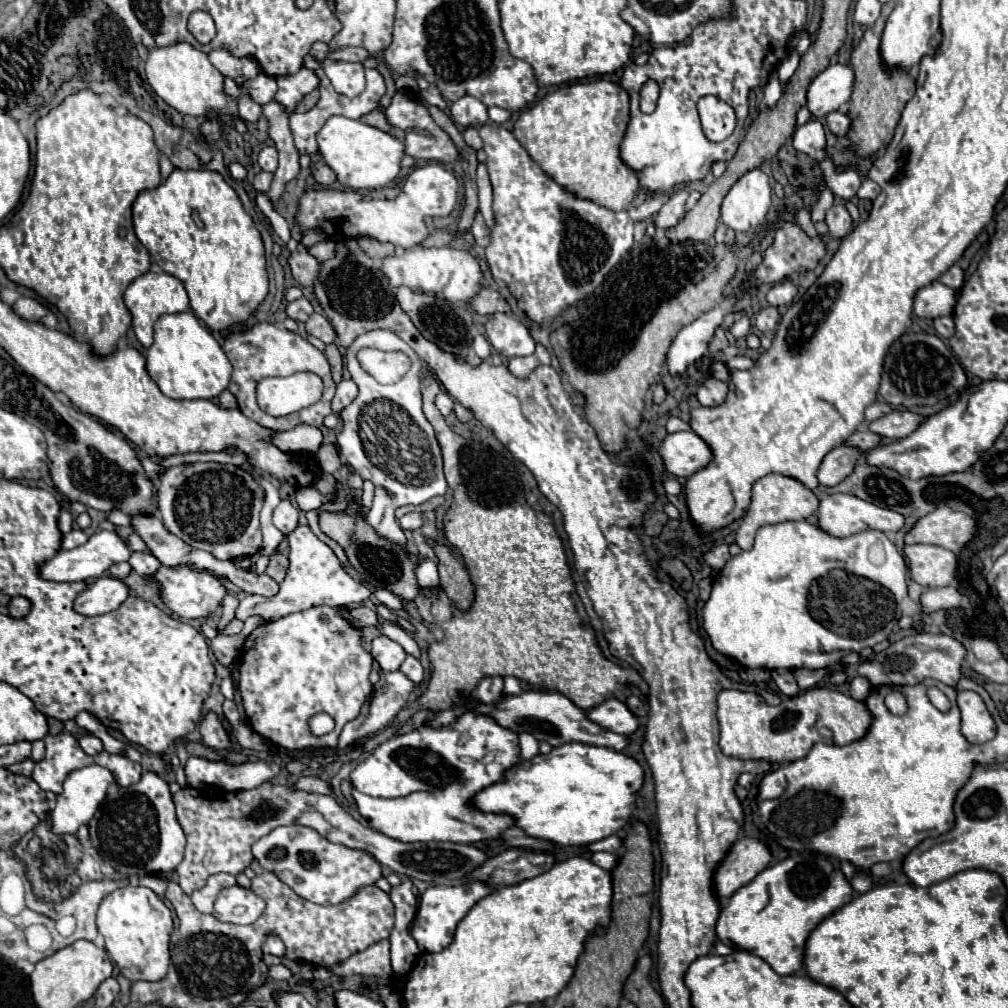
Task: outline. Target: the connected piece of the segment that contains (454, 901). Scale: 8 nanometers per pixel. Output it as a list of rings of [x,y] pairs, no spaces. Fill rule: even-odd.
[[[456,882],[450,886],[430,886],[422,896],[420,896],[420,906],[416,912],[416,918],[412,922],[412,938],[416,940],[418,948],[424,952],[442,952],[452,940],[458,922],[468,914],[468,910],[486,894],[490,894],[494,888],[484,884],[484,882]]]

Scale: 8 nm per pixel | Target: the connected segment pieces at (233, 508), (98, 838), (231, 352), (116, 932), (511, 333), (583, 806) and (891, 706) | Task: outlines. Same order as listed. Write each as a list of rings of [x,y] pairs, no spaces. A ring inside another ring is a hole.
[[[198,462],[166,468],[156,490],[156,512],[168,532],[186,544],[214,554],[218,560],[252,556],[260,550],[260,510],[264,488],[244,468],[234,464]]]
[[[144,772],[140,782],[128,788],[112,784],[88,828],[92,846],[100,858],[126,878],[174,872],[184,858],[186,838],[176,820],[172,794],[168,784],[154,772]]]
[[[258,322],[256,326],[248,328],[248,330],[230,332],[226,336],[222,348],[224,348],[228,360],[234,366],[234,372],[232,372],[232,380],[230,380],[228,390],[236,396],[238,408],[240,408],[240,412],[244,416],[248,416],[254,422],[258,422],[260,426],[270,428],[270,430],[276,430],[276,432],[278,430],[292,430],[298,424],[310,424],[310,426],[316,426],[316,428],[322,426],[322,418],[326,414],[330,414],[330,400],[334,396],[336,386],[332,382],[330,364],[328,364],[326,356],[318,348],[314,348],[308,340],[304,340],[300,334],[294,334],[294,332],[288,332],[288,330],[282,330],[282,328],[276,328],[276,326],[268,324],[268,322]],[[300,370],[314,370],[314,374],[318,374],[324,380],[324,396],[322,396],[322,400],[316,402],[310,408],[304,408],[304,410],[294,412],[294,414],[284,416],[284,418],[272,418],[266,412],[260,412],[260,408],[256,404],[256,384],[262,378],[268,378],[268,376],[290,376],[290,374],[300,372]]]
[[[126,886],[106,896],[98,908],[98,932],[106,938],[106,952],[130,982],[162,980],[170,964],[170,932],[172,912],[150,890],[142,886]]]
[[[494,312],[486,322],[486,334],[498,354],[510,354],[510,358],[534,354],[536,342],[532,340],[528,328],[510,314]]]
[[[570,742],[508,768],[500,782],[476,792],[470,804],[480,812],[512,816],[526,836],[560,846],[586,846],[628,824],[630,806],[642,782],[644,772],[630,756],[612,748]]]
[[[893,689],[885,697],[885,705],[887,708],[896,715],[902,715],[907,710],[905,696],[896,689]]]

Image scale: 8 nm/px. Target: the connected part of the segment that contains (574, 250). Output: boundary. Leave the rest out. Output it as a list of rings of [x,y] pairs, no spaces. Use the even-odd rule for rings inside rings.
[[[484,124],[480,128],[480,138],[484,140],[484,152],[488,156],[486,166],[494,188],[492,242],[486,248],[488,266],[494,278],[506,282],[510,294],[516,298],[518,308],[532,322],[538,326],[550,326],[564,308],[584,302],[604,282],[606,274],[618,264],[618,260],[632,248],[634,222],[626,210],[616,214],[566,192],[540,170],[540,166],[528,156],[510,130],[496,124]]]

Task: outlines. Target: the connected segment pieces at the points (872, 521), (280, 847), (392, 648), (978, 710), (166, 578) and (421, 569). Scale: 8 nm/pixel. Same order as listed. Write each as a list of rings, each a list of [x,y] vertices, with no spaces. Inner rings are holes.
[[[830,494],[820,500],[818,506],[818,528],[828,532],[830,536],[852,536],[864,530],[882,530],[882,532],[898,532],[904,526],[904,516],[886,508],[880,508],[876,504],[870,504],[866,500],[860,500],[852,494]]]
[[[298,824],[280,826],[262,836],[252,846],[252,852],[264,870],[274,872],[300,898],[314,904],[340,904],[348,900],[358,888],[374,884],[382,876],[380,864],[370,854],[340,844],[330,844],[316,830]]]
[[[378,636],[378,638],[372,640],[370,654],[384,672],[398,670],[400,664],[404,662],[404,658],[406,658],[404,648],[398,642],[394,642],[394,640],[386,638],[386,636]]]
[[[960,692],[958,706],[962,710],[962,734],[968,742],[984,744],[996,736],[994,720],[976,692]]]
[[[162,566],[154,576],[156,582],[160,582],[162,586],[162,600],[164,604],[178,616],[182,618],[206,618],[210,614],[216,612],[216,608],[220,606],[226,588],[222,586],[220,578],[216,578],[210,572],[202,572],[190,566],[182,566],[182,568],[166,568]]]
[[[424,560],[418,564],[416,568],[416,578],[418,578],[418,584],[422,588],[426,586],[438,586],[438,568],[432,560]]]

